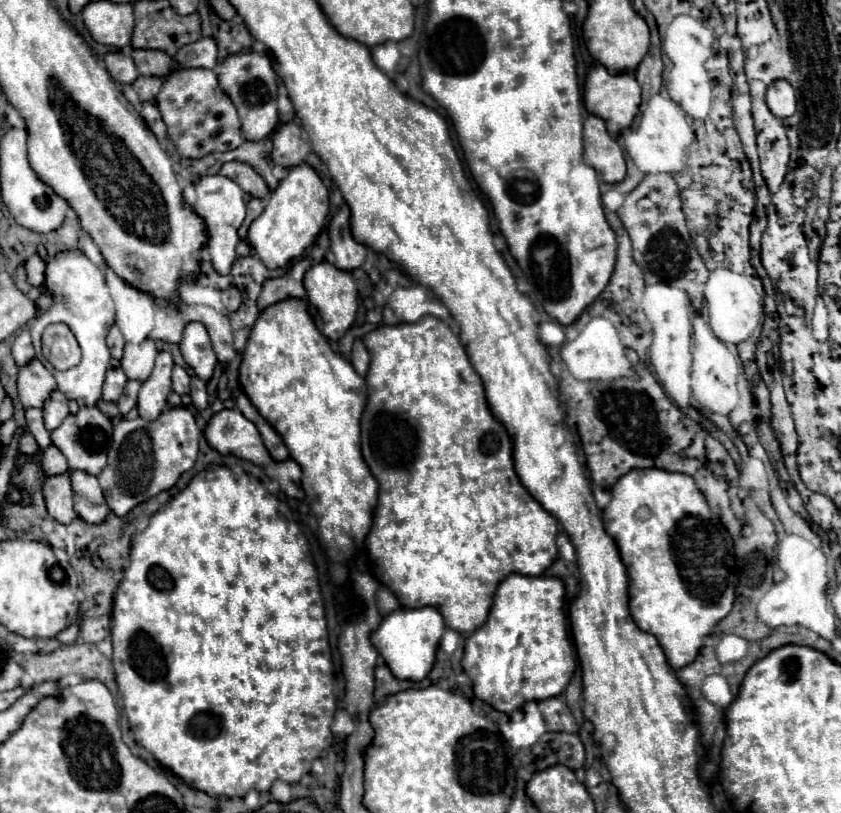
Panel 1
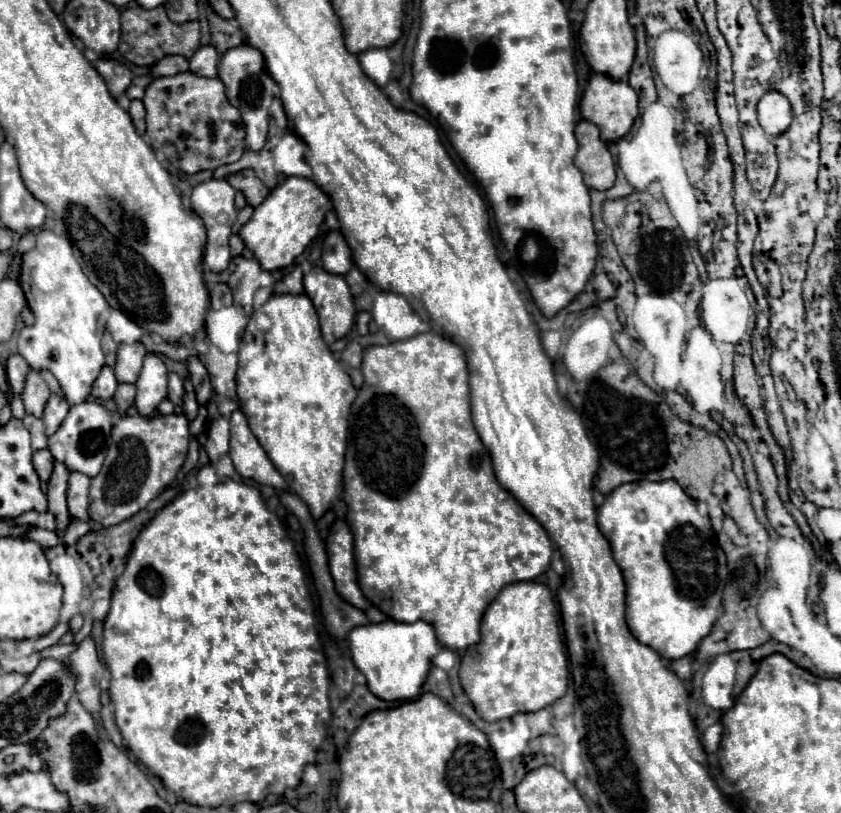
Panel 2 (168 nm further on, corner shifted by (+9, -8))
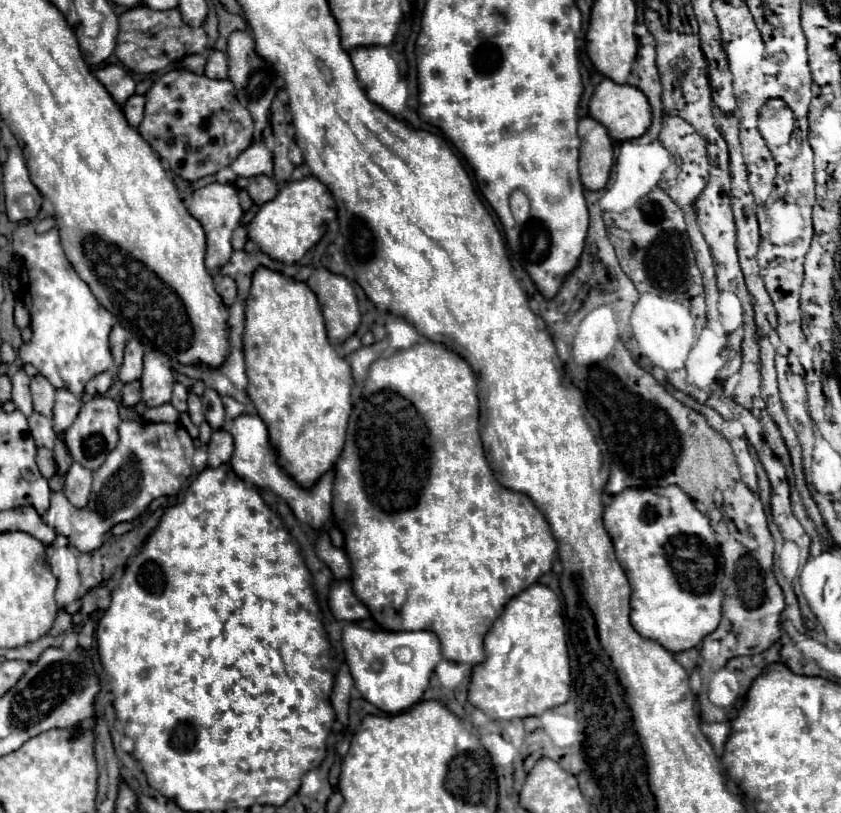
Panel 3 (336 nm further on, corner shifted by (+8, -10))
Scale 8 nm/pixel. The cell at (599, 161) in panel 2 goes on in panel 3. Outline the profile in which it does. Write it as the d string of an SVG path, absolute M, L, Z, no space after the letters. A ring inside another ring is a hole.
M581 118L579 120L579 138L581 138L581 158L579 158L579 176L587 190L605 188L611 166L613 166L613 144L611 138L597 120Z

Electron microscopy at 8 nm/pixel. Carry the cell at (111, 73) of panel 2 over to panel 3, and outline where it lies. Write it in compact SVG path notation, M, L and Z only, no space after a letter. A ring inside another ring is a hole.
M109 64L109 66L103 66L95 72L97 80L109 90L109 94L113 96L113 100L123 106L127 102L129 96L135 94L135 82L133 78L127 74L125 68L117 66L117 64Z

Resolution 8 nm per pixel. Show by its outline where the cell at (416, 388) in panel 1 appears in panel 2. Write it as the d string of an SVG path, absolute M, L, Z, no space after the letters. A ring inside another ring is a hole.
M426 332L408 340L392 342L388 346L370 346L364 350L362 360L364 386L358 390L358 398L352 404L350 412L350 432L346 448L346 464L342 472L342 500L346 502L346 522L354 536L354 558L358 572L358 586L362 594L388 618L396 622L416 622L428 620L436 628L436 638L444 648L466 650L472 644L480 642L480 620L488 604L498 596L498 592L518 580L534 580L550 564L552 542L546 530L536 518L522 508L522 504L496 482L488 450L480 442L472 418L470 418L470 390L468 390L468 368L464 352L458 344L442 338L440 334Z

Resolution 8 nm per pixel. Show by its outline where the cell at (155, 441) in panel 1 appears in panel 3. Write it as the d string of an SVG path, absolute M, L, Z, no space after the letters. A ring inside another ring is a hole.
M123 420L119 424L119 444L93 476L89 504L77 510L69 504L63 492L53 494L51 508L43 516L43 522L55 528L59 534L67 536L69 544L79 552L93 552L103 544L103 536L113 524L135 520L145 512L153 498L159 498L163 494L177 494L185 480L191 476L191 460L193 440L183 424Z

